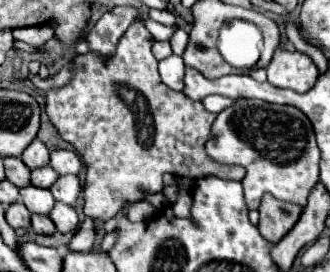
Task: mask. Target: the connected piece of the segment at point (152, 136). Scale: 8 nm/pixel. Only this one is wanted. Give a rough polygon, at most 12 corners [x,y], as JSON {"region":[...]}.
{"region":[[133,23],[73,57],[45,111],[109,221],[163,175],[241,181],[205,153],[215,115],[163,85]]}

